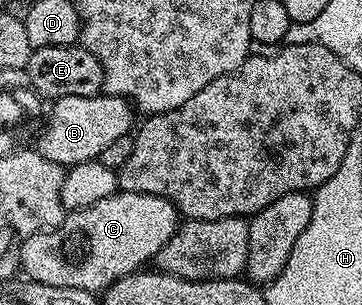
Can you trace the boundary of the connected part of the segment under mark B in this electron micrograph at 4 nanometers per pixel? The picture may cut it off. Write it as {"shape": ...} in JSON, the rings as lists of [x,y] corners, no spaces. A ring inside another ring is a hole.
{"shape":[[[100,94],[98,96],[66,96],[54,101],[50,105],[51,117],[47,120],[47,125],[43,128],[43,137],[37,144],[38,152],[49,162],[57,162],[64,166],[89,162],[100,159],[109,150],[112,142],[117,142],[117,138],[128,135],[131,128],[131,112],[133,108],[122,96],[109,96]]]}

